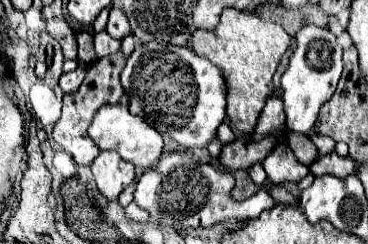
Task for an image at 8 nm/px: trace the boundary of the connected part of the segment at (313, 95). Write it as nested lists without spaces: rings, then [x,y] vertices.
[[[304,25],[296,33],[296,51],[290,59],[288,69],[282,75],[282,101],[286,111],[286,127],[296,133],[310,133],[322,103],[336,91],[336,83],[342,73],[342,47],[336,35],[318,25]]]

